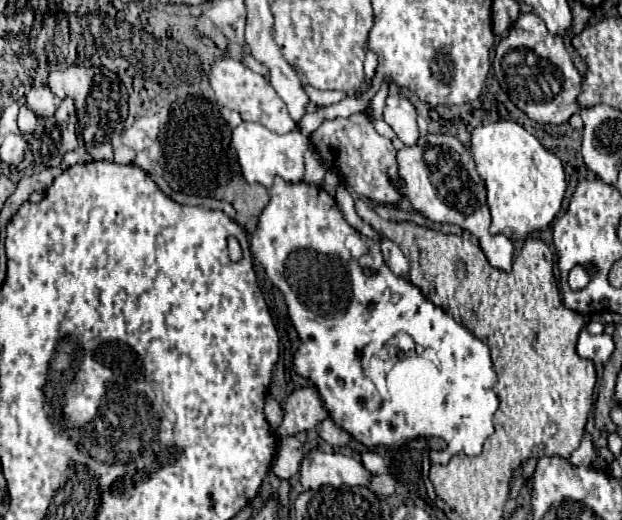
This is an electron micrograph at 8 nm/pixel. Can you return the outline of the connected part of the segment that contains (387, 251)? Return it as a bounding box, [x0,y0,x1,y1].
[379,238,409,276]

